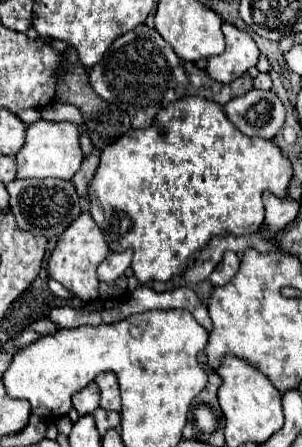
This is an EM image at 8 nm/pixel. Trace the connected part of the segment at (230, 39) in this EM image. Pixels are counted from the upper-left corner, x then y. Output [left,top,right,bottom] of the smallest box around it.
[206,22,260,84]

